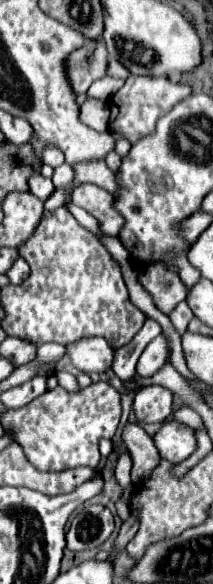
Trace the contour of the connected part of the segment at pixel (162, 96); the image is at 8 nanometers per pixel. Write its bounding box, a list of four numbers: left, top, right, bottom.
[108,76,192,144]

